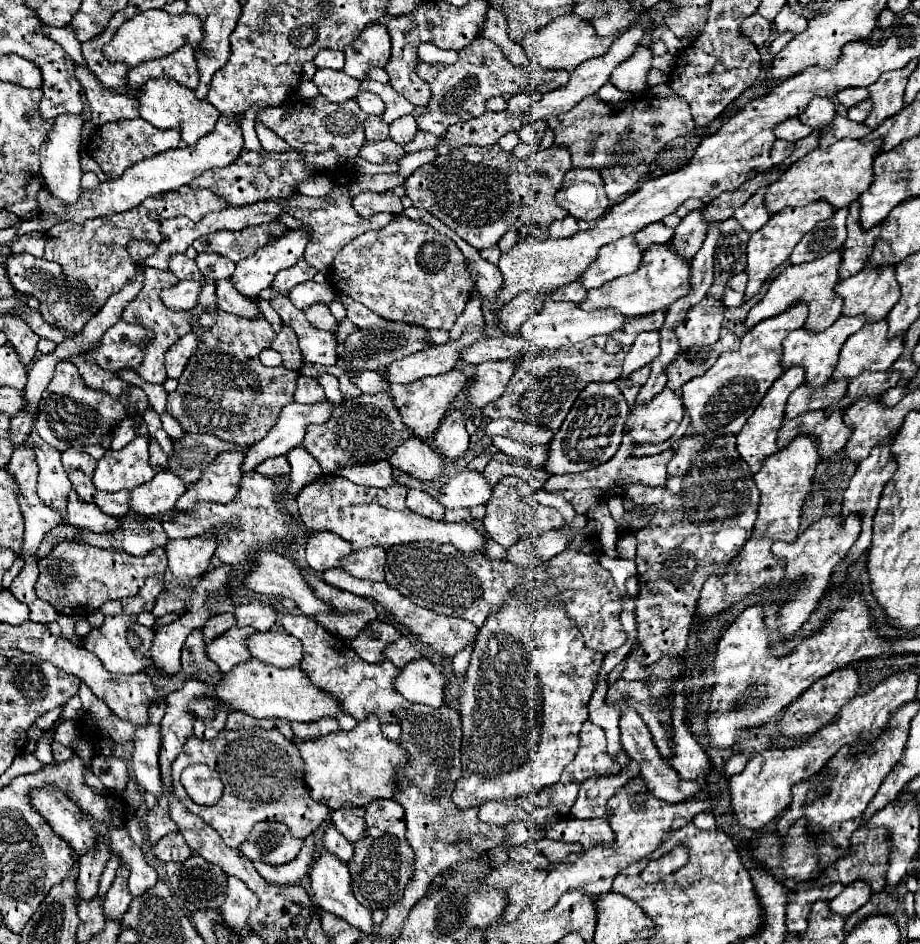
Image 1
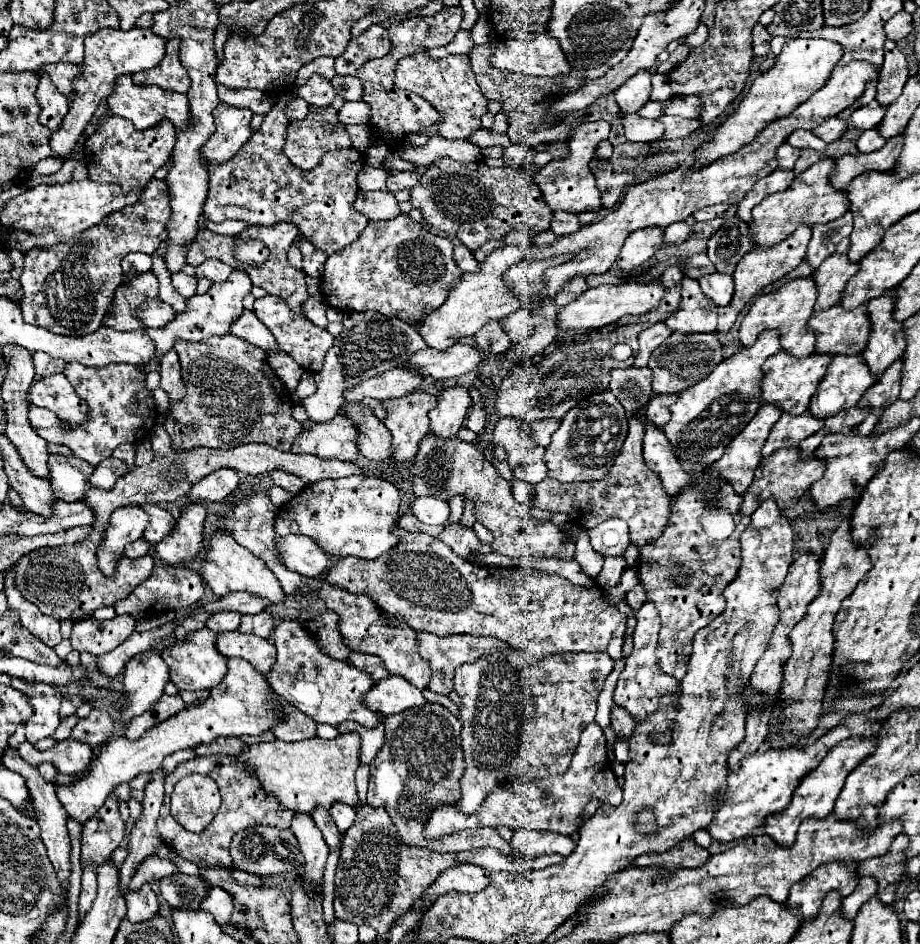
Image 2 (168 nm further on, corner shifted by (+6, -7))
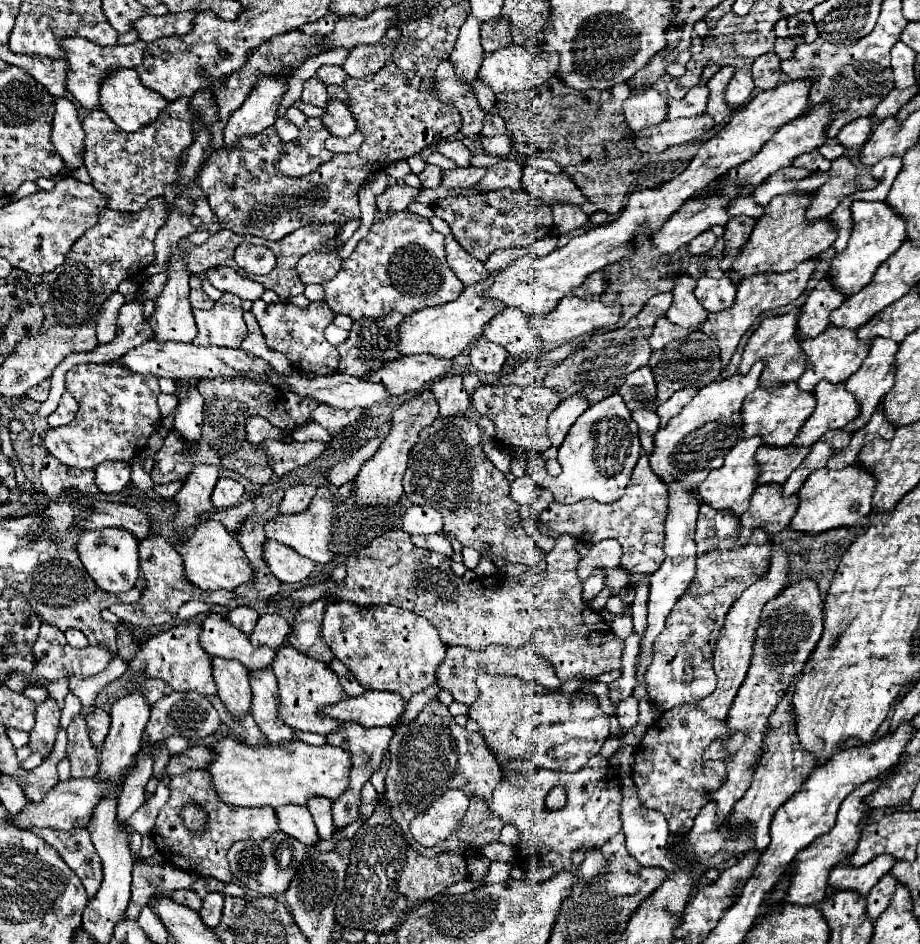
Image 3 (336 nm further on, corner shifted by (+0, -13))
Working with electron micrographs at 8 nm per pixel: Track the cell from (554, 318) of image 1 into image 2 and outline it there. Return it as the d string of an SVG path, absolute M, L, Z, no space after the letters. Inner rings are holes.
M520 308L512 314L508 314L506 318L500 320L500 324L502 324L502 330L510 336L510 340L514 344L534 336L534 318L526 308Z

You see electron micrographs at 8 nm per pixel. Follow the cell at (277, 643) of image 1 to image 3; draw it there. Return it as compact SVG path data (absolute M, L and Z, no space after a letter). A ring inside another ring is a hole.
M210 614L204 620L204 630L200 636L200 646L210 656L232 658L244 664L250 672L270 668L276 660L276 648L256 648L250 644L248 636L234 628L226 618Z

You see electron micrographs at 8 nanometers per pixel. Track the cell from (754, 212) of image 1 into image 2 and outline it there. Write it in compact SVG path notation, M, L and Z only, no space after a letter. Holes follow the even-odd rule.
M778 168L774 170L772 174L760 178L752 190L744 196L744 200L738 204L738 216L744 220L744 222L750 222L750 212L754 206L758 206L766 196L774 194L774 192L782 192L786 190L794 180L794 172L792 170L784 170L784 168Z

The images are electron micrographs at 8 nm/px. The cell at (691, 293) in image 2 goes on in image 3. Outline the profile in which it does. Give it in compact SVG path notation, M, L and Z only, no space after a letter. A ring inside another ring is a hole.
M688 276L678 278L678 282L672 290L674 302L672 302L666 318L682 328L702 330L704 320L708 318L708 312L704 312L702 304L696 300L694 288L696 288L696 282L692 278L688 278Z

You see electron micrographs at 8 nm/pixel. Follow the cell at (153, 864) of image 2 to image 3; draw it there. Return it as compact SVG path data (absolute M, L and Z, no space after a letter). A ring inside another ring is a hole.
M136 862L132 870L132 900L126 910L128 918L138 918L140 910L156 896L174 892L180 888L190 888L198 876L184 872L180 868L172 868L170 864L164 866L150 866L146 862Z

